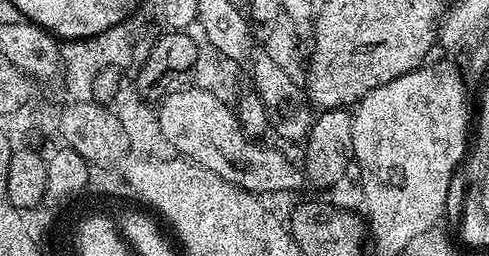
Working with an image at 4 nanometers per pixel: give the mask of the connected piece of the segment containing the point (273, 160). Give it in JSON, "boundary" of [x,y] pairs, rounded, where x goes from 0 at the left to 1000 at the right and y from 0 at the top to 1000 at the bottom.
{"boundary":[[[403,328],[352,355],[325,387],[327,434],[317,434],[317,477],[333,480],[333,512],[344,566],[376,586],[448,668],[458,711],[497,715],[499,742],[519,738],[581,750],[587,766],[599,742],[626,727],[626,684],[611,645],[605,648],[579,602],[573,578],[530,547],[521,570],[501,563],[497,523],[485,508],[483,473],[466,430],[442,398],[438,359],[429,344],[417,352]]]}

